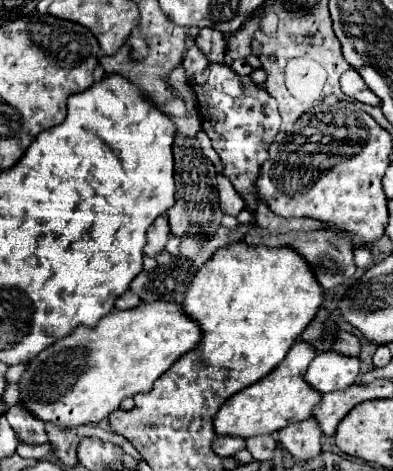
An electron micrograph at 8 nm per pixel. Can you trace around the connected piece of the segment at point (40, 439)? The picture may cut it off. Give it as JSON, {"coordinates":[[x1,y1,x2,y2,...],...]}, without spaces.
{"coordinates":[[14,404,10,406,10,410,6,412,6,418,10,422,10,426,18,432,20,440,26,444,44,444,48,442,46,430,44,430,44,422,36,420,36,416,32,416,24,404]]}

